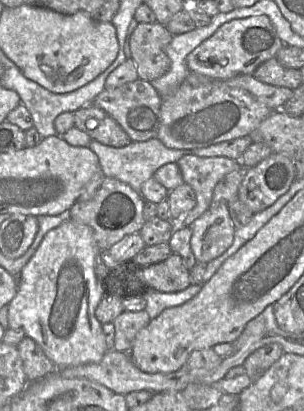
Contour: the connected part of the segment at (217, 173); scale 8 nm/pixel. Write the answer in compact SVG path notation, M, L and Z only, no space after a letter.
M184 155L176 161L185 183L195 192L196 205L183 218L173 220L176 228L189 227L212 204L216 184L228 173L241 168L238 161L227 157Z

